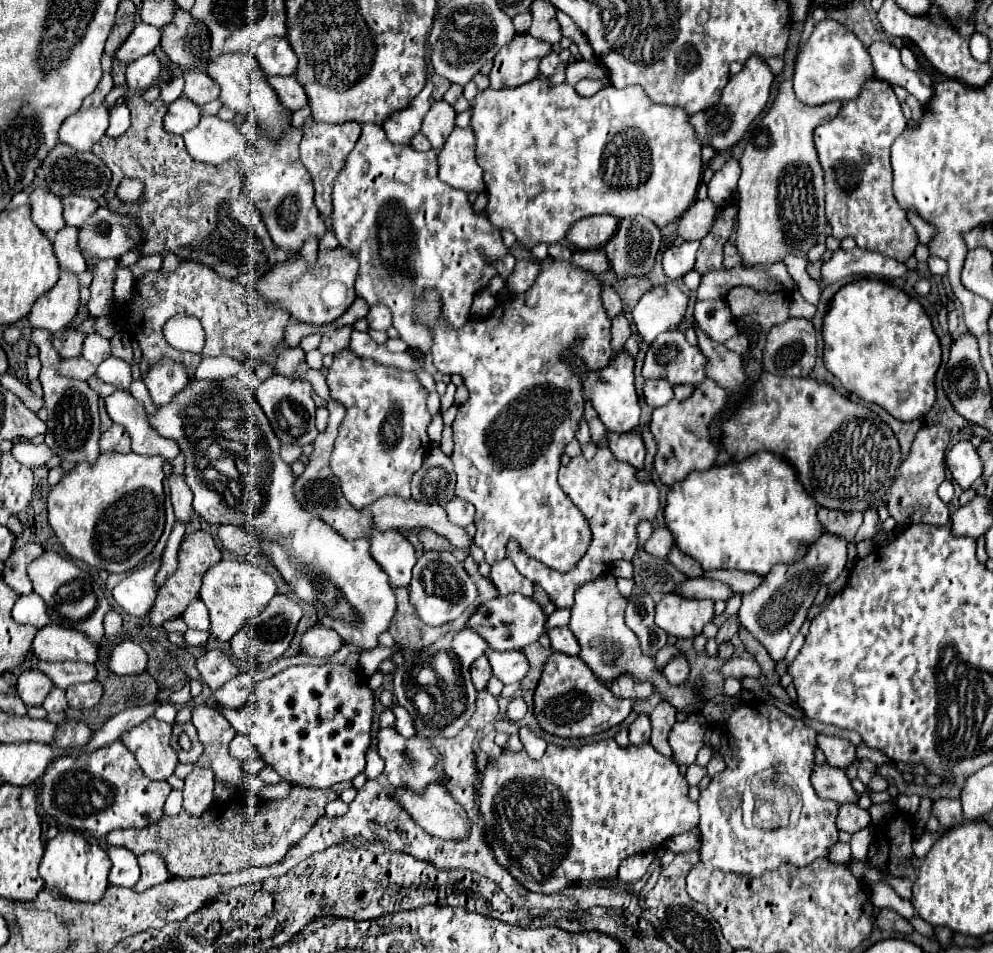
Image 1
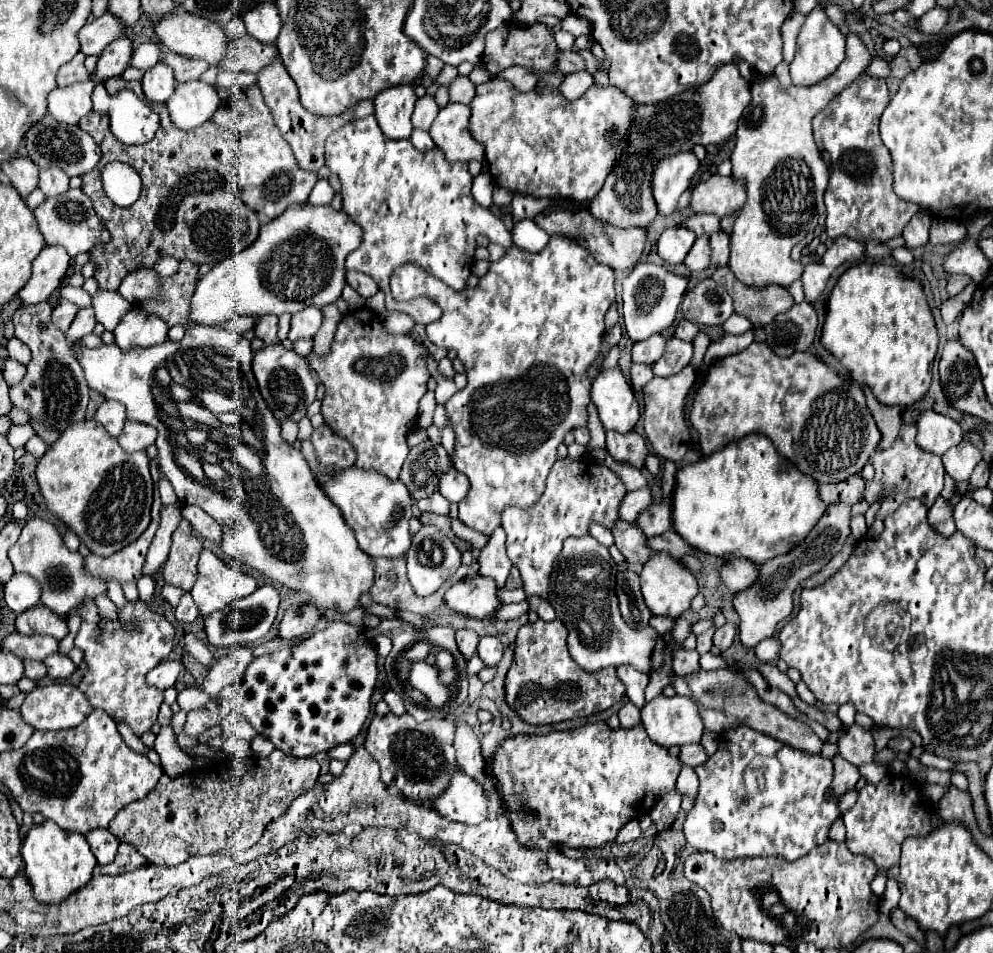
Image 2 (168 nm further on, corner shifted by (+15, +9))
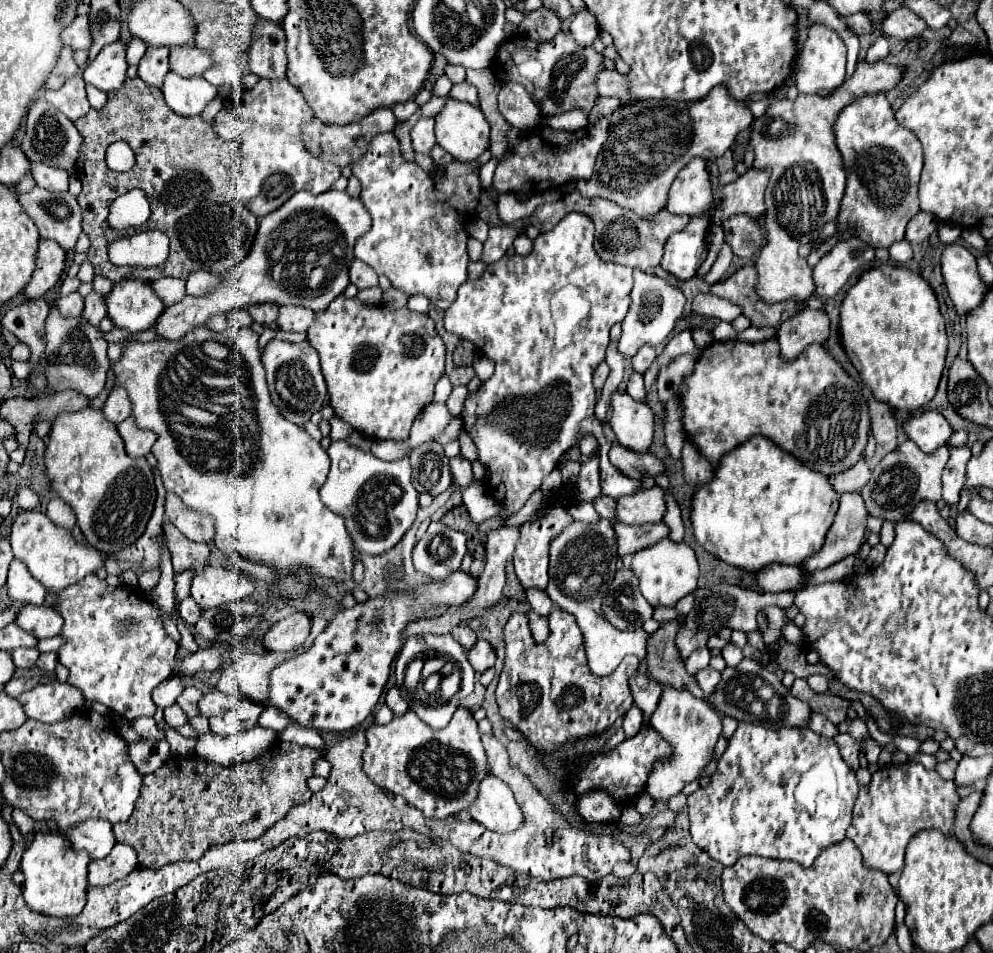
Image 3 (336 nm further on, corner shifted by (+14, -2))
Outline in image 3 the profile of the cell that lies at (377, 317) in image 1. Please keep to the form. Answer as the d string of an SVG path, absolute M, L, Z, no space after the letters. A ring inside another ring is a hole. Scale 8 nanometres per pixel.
M354 260L350 264L350 284L354 284L358 290L374 288L378 284L378 276L374 274L374 270L370 270L370 266Z

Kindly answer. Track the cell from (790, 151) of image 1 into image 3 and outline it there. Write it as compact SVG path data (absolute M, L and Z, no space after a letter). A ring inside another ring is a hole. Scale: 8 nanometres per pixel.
M858 60L854 74L838 86L830 96L798 96L796 100L778 98L776 94L762 94L770 104L762 118L754 118L748 148L754 152L756 170L770 170L770 182L764 192L766 212L762 216L764 246L754 260L756 268L756 296L768 304L782 302L788 298L804 300L814 294L812 268L804 258L798 258L798 248L818 238L826 222L834 222L840 210L844 194L846 172L842 170L842 158L834 146L832 126L844 106L854 102L856 96L886 92L900 80L900 68L886 64ZM774 122L782 122L786 128L772 132Z

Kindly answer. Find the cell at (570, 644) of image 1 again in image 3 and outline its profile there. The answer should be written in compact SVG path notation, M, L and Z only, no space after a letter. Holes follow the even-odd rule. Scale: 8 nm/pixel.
M528 590L526 596L528 596L528 602L530 602L530 606L532 606L532 610L536 614L550 616L550 612L552 612L554 606L552 606L550 598L546 596L546 592L542 592L542 590Z

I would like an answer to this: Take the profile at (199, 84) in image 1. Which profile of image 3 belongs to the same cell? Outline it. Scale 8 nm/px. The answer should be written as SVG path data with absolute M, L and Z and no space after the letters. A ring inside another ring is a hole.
M180 46L178 50L170 50L170 70L182 78L202 76L212 66L212 58L200 48Z

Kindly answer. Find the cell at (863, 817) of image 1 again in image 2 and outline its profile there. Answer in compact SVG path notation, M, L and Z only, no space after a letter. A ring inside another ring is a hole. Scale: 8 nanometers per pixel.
M839 753L833 759L835 765L835 781L833 781L833 791L837 797L843 797L849 789L853 789L859 781L859 767L855 767L853 763L849 763L847 759L843 759Z

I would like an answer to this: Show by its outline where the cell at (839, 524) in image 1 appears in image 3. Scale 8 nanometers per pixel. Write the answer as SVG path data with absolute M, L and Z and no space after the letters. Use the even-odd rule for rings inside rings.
M860 458L856 462L856 466L852 466L850 470L838 474L834 480L832 480L832 488L836 494L846 494L846 492L860 492L866 482L870 480L870 468L866 464L864 458Z

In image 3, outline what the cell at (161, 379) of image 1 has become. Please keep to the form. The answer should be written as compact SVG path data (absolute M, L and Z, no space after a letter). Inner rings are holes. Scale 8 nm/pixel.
M122 282L112 288L108 300L108 318L116 328L128 334L152 330L164 314L164 304L144 282Z

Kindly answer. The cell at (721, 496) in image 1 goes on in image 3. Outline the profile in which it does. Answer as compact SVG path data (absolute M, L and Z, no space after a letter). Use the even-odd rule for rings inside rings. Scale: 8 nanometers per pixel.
M754 436L722 458L710 482L696 486L692 494L690 522L696 542L708 554L746 572L758 572L768 564L800 564L804 558L818 552L832 526L836 510L838 496L832 490L830 478L820 478L820 474L814 474L808 466L802 466L796 458L778 450L778 446L766 436Z

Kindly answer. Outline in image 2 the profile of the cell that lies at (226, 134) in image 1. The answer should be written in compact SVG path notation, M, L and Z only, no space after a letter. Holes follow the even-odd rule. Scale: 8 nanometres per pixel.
M195 79L193 83L175 83L175 91L167 107L173 123L179 129L191 131L209 121L211 115L217 111L219 103L221 99L215 87Z

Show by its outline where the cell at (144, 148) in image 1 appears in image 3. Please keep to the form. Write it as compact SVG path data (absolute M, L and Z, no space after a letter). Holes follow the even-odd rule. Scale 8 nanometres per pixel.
M134 78L134 80L126 80L120 90L110 92L108 104L102 110L90 110L86 118L80 118L78 122L74 122L74 126L84 136L84 142L86 142L86 150L82 152L82 158L78 160L78 166L76 166L76 176L82 182L78 204L84 212L84 220L82 220L84 232L90 238L88 262L94 266L96 276L108 278L114 286L120 284L122 278L128 280L132 276L140 278L142 282L152 282L152 280L168 278L168 276L186 280L186 274L192 274L196 270L224 274L232 270L248 254L256 228L258 228L258 220L254 218L254 214L250 214L250 210L246 210L246 206L242 206L242 202L234 200L230 178L228 178L228 168L222 162L224 158L234 156L234 152L238 150L238 144L220 138L210 122L202 120L200 116L184 118L184 116L174 114L166 106L160 90L146 90L146 84L140 78ZM118 140L128 142L130 148L134 150L136 164L130 172L112 172L104 162L106 146ZM124 188L140 188L148 196L152 216L144 224L144 230L160 230L170 238L170 256L162 268L154 270L156 274L132 274L132 272L122 274L122 268L114 266L108 258L108 246L112 240L112 232L104 232L104 210L108 210L110 204L118 196L122 196Z

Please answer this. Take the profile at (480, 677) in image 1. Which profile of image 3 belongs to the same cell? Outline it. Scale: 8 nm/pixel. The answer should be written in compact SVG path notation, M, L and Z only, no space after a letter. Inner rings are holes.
M458 624L450 630L450 636L464 648L464 650L470 650L474 644L476 644L476 632L466 626L466 624Z

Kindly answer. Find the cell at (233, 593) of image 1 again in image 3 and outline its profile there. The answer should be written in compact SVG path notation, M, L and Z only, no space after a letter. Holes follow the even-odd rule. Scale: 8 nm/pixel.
M204 566L192 580L190 596L202 610L210 610L222 604L250 598L254 586L242 574L220 566Z

